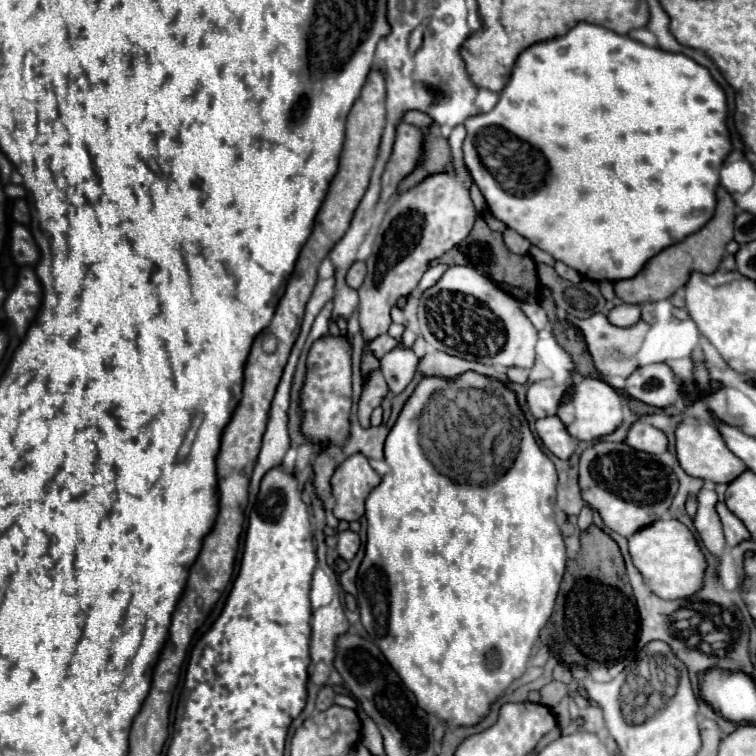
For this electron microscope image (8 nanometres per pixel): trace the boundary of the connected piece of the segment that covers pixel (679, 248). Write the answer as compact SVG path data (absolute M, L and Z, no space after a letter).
M718 188L718 206L714 212L714 218L696 234L688 236L686 240L662 250L660 254L656 254L652 260L648 260L648 264L640 270L640 274L636 274L630 280L618 280L614 284L616 296L626 302L626 304L640 304L640 302L656 302L656 300L666 300L670 298L678 288L682 288L688 282L688 276L692 272L704 272L704 274L712 274L718 270L720 260L726 252L726 244L734 238L734 200L732 196L724 190Z

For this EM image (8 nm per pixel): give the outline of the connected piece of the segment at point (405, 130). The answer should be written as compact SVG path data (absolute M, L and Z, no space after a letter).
M400 122L398 132L396 132L396 144L394 144L392 156L390 156L384 176L382 176L380 198L384 202L388 202L396 194L400 180L404 176L408 176L408 172L412 172L412 168L416 168L416 160L420 160L422 146L424 146L424 134L416 126Z

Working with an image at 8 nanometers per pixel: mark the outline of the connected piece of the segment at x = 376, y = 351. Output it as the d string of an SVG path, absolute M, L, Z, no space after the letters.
M382 334L370 342L366 342L366 348L380 360L384 354L388 354L392 348L396 348L400 342L396 338L392 338L390 334Z

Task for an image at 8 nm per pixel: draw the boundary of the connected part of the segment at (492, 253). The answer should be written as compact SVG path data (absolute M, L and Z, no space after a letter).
M478 214L476 224L472 228L472 232L452 250L448 250L444 256L440 256L438 260L434 260L430 266L434 264L446 264L446 266L454 266L454 264L464 264L464 266L472 266L478 272L484 272L496 286L500 286L504 292L512 294L516 300L524 300L528 304L536 304L538 302L538 276L536 276L536 264L530 256L518 256L514 252L510 252L502 240L500 232L492 232L488 228L488 224L484 222L482 214Z

